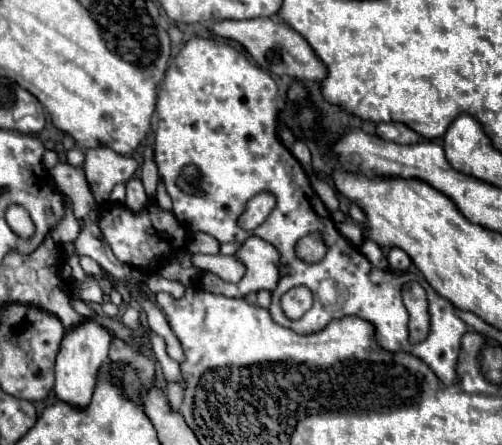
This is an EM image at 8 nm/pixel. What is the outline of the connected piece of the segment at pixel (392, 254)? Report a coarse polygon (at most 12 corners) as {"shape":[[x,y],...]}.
{"shape":[[397,247],[389,251],[389,267],[393,271],[407,271],[411,259]]}

